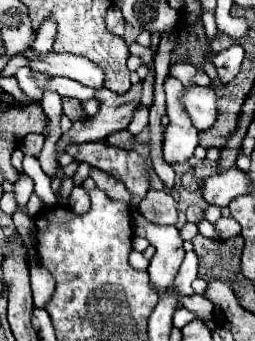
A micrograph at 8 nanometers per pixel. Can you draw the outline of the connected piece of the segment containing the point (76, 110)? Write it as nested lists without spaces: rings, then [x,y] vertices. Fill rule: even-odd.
[[[63,99],[63,111],[71,121],[81,121],[83,119],[81,103],[77,99]]]

